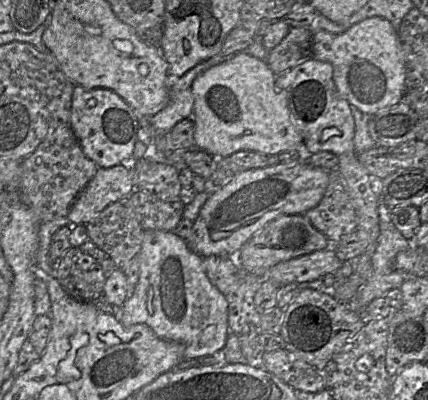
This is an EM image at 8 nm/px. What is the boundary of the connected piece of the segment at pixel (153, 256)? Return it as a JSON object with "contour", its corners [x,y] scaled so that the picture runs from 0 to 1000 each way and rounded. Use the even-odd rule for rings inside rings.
{"contour":[[[339,575],[329,623],[325,698],[287,758],[287,793],[280,808],[290,818],[313,810],[341,810],[371,845],[418,853],[432,863],[430,903],[456,903],[516,878],[533,835],[533,758],[521,735],[491,705],[472,648],[437,605],[404,578]]]}

